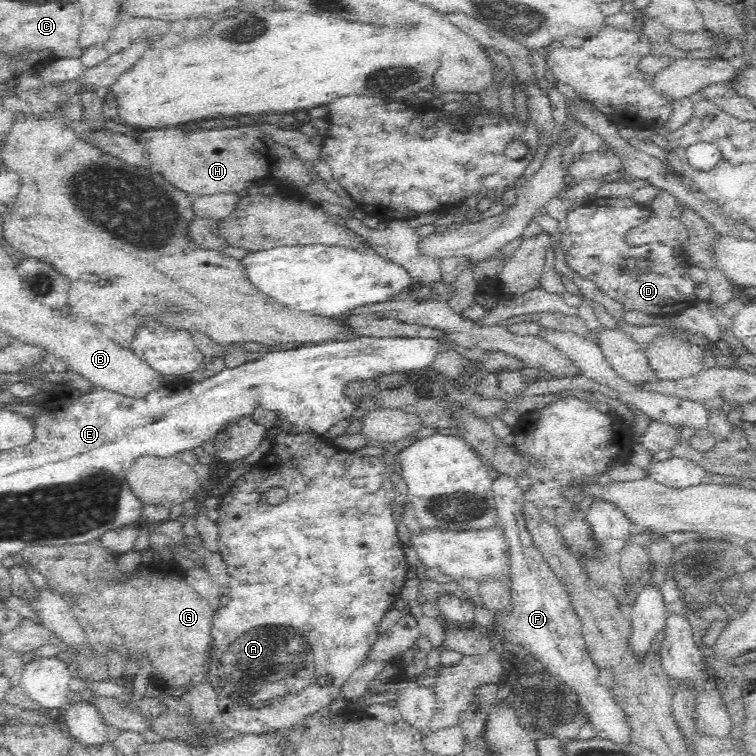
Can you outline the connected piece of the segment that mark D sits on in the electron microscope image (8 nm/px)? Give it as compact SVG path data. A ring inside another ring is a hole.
M632 196L598 198L572 210L567 215L567 230L572 240L568 264L572 262L569 266L572 270L576 270L582 278L592 280L619 303L624 312L637 310L660 317L681 315L700 302L696 296L696 282L686 273L692 263L685 258L684 248L662 243L634 247L626 241L627 233L632 228L645 224L652 216L652 210L638 204ZM584 260L590 264L596 262L596 276L592 276L592 272L586 272L584 276ZM638 260L645 261L647 266L637 270L627 268L629 261Z

